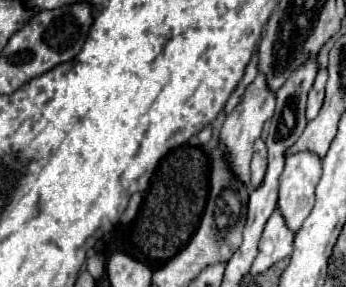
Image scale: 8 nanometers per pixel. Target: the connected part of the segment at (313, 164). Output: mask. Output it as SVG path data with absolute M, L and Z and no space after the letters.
M300 152L286 158L278 188L278 210L294 234L302 228L302 222L314 208L314 188L320 174L322 162L310 152Z

